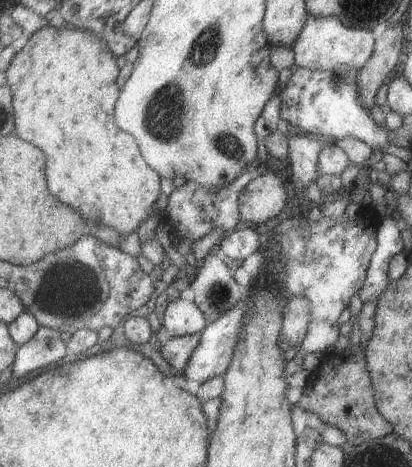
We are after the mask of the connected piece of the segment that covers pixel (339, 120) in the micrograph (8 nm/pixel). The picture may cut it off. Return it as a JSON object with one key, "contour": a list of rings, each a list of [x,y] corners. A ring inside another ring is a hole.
{"contour":[[[340,65],[332,71],[310,71],[310,69],[298,69],[292,74],[288,83],[284,85],[279,96],[281,99],[280,109],[283,124],[292,125],[296,129],[300,129],[304,133],[312,133],[314,135],[324,135],[324,137],[334,137],[334,139],[346,139],[346,137],[354,137],[364,141],[372,149],[380,149],[388,143],[389,128],[380,127],[378,123],[372,119],[371,111],[368,111],[362,101],[358,99],[358,79],[359,69],[350,67],[350,65]]]}

